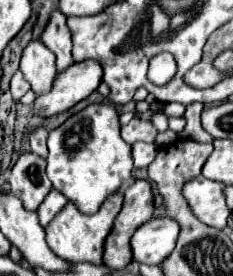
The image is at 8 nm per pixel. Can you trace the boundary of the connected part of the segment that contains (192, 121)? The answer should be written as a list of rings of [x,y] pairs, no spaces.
[[[192,104],[186,108],[186,126],[180,134],[180,138],[188,138],[188,140],[196,140],[196,142],[212,142],[212,136],[208,132],[204,132],[202,124],[200,124],[200,112],[202,112],[202,104]]]

